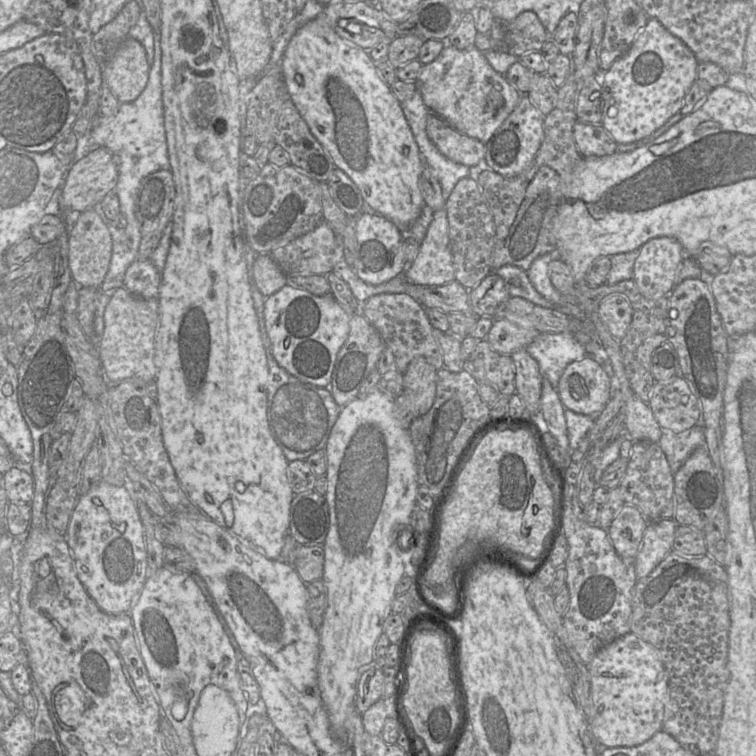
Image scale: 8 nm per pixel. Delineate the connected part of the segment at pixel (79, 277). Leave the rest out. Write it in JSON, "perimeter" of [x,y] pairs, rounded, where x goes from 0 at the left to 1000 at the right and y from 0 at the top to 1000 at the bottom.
{"perimeter":[[[118,275],[104,283],[91,306],[90,327],[90,348],[95,372],[104,380],[131,382],[144,354],[148,316],[132,282],[124,275]]]}

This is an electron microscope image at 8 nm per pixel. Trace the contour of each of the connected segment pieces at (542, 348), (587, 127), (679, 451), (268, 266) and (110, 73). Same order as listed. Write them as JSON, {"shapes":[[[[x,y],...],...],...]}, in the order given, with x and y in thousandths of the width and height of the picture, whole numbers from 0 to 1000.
{"shapes":[[[[757,440],[714,442],[694,464],[710,478],[717,497],[737,513],[749,485],[776,472],[771,455]]],[[[762,160],[758,168],[758,180],[770,208],[796,208],[815,201],[816,189],[796,165]]],[[[923,561],[901,573],[876,567],[870,587],[880,601],[892,628],[922,593],[931,591],[933,573],[930,563]]],[[[341,336],[335,352],[335,370],[349,393],[356,393],[380,377],[380,364],[357,336]]],[[[169,49],[157,61],[147,79],[136,87],[136,111],[143,114],[159,136],[175,135],[190,119],[197,103],[198,89],[189,60],[184,54]]]]}

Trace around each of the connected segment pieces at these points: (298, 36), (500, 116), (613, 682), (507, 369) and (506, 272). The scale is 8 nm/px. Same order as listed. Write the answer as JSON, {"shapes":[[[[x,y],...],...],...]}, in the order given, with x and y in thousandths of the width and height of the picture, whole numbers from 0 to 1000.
{"shapes":[[[[418,22],[406,29],[382,54],[380,63],[370,82],[377,111],[384,124],[385,134],[393,143],[396,151],[407,165],[414,180],[422,187],[427,196],[438,206],[444,222],[452,225],[474,247],[484,278],[493,279],[505,287],[517,292],[529,306],[538,303],[556,286],[562,272],[561,263],[554,247],[554,237],[558,225],[563,218],[556,204],[554,194],[548,184],[546,176],[534,155],[530,136],[521,127],[517,115],[515,115],[503,102],[497,85],[492,81],[485,67],[479,66],[470,58],[459,56],[447,48],[439,36],[437,36],[427,24]]],[[[589,60],[574,81],[558,87],[549,108],[569,149],[581,153],[608,176],[639,190],[644,190],[683,143],[690,126],[667,99],[649,89],[642,71],[630,62],[606,66]]],[[[836,836],[794,857],[776,880],[784,979],[802,989],[840,988],[876,966],[884,890],[872,861]]],[[[643,448],[632,451],[627,464],[615,478],[615,488],[634,508],[652,512],[659,522],[675,525],[683,520],[681,483],[676,470],[664,470],[651,462]]],[[[668,351],[657,356],[655,361],[665,368],[671,376],[675,393],[692,394],[718,407],[741,407],[734,406],[710,386],[700,370],[697,360],[690,356],[676,351]]]]}

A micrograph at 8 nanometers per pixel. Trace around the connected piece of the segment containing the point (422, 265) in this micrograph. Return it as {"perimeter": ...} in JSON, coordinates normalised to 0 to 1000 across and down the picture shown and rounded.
{"perimeter":[[[587,276],[574,279],[562,315],[554,324],[553,336],[533,362],[542,376],[554,378],[583,378],[602,370]]]}

